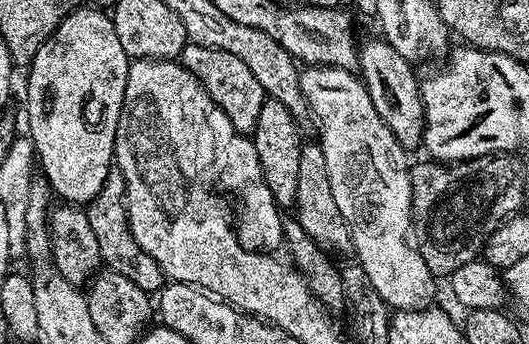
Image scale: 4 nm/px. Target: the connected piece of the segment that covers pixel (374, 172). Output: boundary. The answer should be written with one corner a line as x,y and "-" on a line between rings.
309,66
300,73
300,77
308,115
313,115
317,132
321,135
319,143
327,162
331,195
335,197
335,206
339,206
339,214
343,214
349,224
349,243
352,251
357,251
356,263
360,264
379,298
383,298
390,309
413,312
416,308
430,307
434,303
438,281
411,243
413,195
409,177
411,160
405,157
408,156
407,149
397,141
395,134
391,134
383,118
379,118
375,106
371,106
371,98
364,84
350,69

